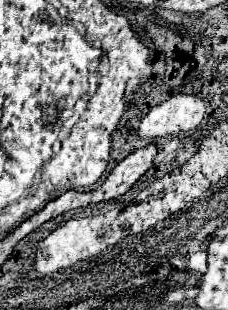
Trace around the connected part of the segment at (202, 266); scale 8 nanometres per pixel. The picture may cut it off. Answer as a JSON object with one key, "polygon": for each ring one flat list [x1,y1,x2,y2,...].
{"polygon":[[198,251,191,255,188,259,188,269,191,269,191,264,193,265,193,273,199,273,195,285,189,285,189,287,195,287,199,283,199,279,204,275,207,270,207,251]]}

